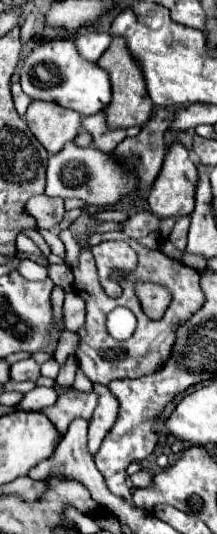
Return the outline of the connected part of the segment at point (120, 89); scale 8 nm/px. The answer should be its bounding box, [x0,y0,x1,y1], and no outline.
[98,37,154,127]

